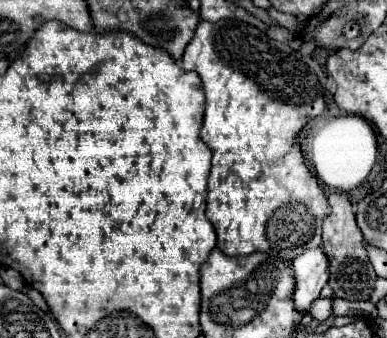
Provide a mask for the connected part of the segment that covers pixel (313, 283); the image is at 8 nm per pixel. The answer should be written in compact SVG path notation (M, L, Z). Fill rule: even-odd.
M319 247L309 249L293 261L291 271L295 279L295 291L291 297L293 305L299 313L307 313L329 281L329 261Z

